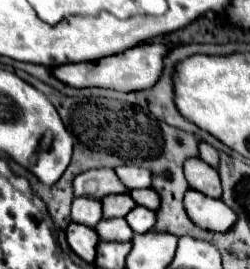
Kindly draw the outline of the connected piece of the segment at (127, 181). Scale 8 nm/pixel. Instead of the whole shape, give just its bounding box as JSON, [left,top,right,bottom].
[115,166,151,188]

